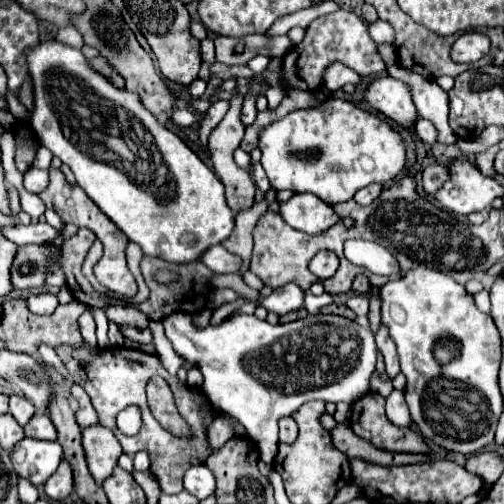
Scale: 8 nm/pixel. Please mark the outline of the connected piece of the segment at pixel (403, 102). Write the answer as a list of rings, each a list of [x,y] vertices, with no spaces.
[[[393,77],[375,79],[369,85],[365,99],[371,107],[379,109],[381,113],[389,115],[399,123],[415,123],[417,119],[409,85],[405,85],[399,79],[393,79]]]

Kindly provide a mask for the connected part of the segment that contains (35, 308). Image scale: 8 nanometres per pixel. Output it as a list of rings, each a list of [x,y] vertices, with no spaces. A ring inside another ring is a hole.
[[[43,293],[39,295],[31,295],[27,298],[28,308],[36,314],[51,314],[58,306],[56,295]]]

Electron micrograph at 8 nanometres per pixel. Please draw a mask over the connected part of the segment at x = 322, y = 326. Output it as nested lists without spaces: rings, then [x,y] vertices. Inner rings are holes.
[[[171,313],[163,321],[165,335],[171,341],[173,349],[193,367],[197,367],[203,377],[203,393],[211,401],[213,409],[219,413],[229,413],[235,417],[247,431],[247,435],[255,441],[261,461],[267,465],[273,463],[277,455],[277,421],[281,417],[289,417],[303,403],[319,399],[331,403],[353,403],[357,397],[369,393],[369,379],[375,371],[377,363],[377,345],[371,329],[363,329],[355,321],[341,315],[307,315],[305,319],[285,323],[285,325],[269,325],[267,321],[257,319],[255,315],[235,315],[225,319],[217,327],[197,329],[191,323],[189,313]]]

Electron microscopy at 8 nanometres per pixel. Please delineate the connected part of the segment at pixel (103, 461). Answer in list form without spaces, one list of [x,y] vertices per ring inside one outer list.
[[[89,425],[83,429],[83,449],[87,465],[97,483],[105,481],[121,455],[121,445],[111,429],[103,425]]]

